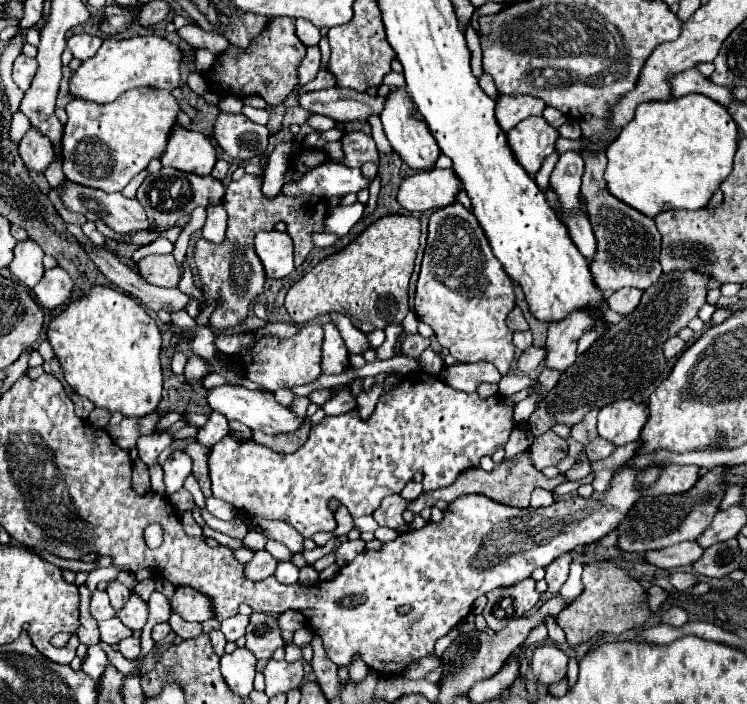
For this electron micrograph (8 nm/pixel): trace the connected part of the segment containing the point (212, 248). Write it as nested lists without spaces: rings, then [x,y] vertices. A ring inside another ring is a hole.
[[[245,174],[239,182],[231,182],[225,190],[223,206],[229,214],[227,222],[227,240],[223,244],[207,244],[207,240],[199,240],[193,252],[197,270],[199,270],[199,282],[203,292],[203,302],[199,310],[205,310],[205,306],[215,304],[213,314],[209,316],[211,328],[235,328],[241,322],[247,320],[249,306],[263,294],[265,284],[265,270],[261,260],[255,256],[253,238],[257,232],[273,230],[277,222],[287,224],[287,232],[291,234],[294,245],[294,265],[299,267],[304,261],[309,250],[313,248],[313,232],[323,232],[323,220],[327,216],[329,204],[327,200],[319,200],[315,196],[283,196],[277,194],[275,198],[265,198],[261,192],[261,180],[257,176]]]

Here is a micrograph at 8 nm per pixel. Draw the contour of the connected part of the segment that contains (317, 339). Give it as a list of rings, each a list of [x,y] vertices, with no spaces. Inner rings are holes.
[[[305,324],[301,326],[299,336],[293,336],[291,340],[279,340],[279,338],[261,340],[255,346],[255,352],[243,356],[241,362],[247,372],[247,378],[251,382],[263,384],[265,390],[269,392],[277,392],[281,388],[295,388],[319,378],[321,344],[323,344],[323,328],[317,324]]]

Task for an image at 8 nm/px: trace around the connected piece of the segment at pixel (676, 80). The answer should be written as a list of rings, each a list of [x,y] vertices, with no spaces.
[[[685,70],[685,72],[679,72],[679,74],[671,76],[669,86],[671,86],[673,98],[681,98],[681,96],[697,92],[697,94],[705,94],[709,98],[715,98],[723,106],[729,106],[729,102],[731,102],[731,96],[729,96],[727,88],[713,84],[709,78],[705,78],[697,70]]]

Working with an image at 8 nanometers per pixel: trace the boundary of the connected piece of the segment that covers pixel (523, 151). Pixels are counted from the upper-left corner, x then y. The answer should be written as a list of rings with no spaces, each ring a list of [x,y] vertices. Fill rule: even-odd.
[[[543,116],[527,118],[507,132],[507,142],[513,150],[513,156],[529,176],[537,174],[541,162],[555,150],[557,140],[559,132],[549,126]]]

